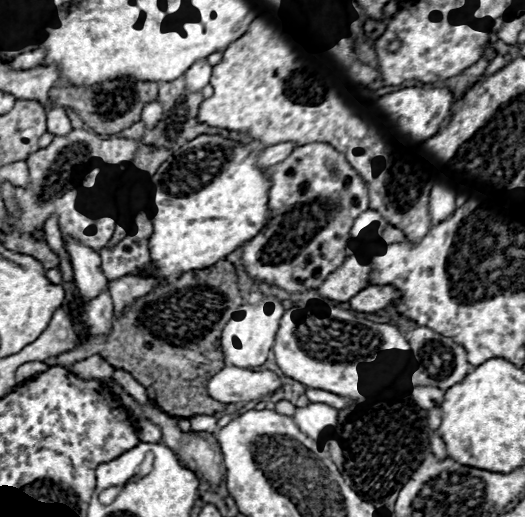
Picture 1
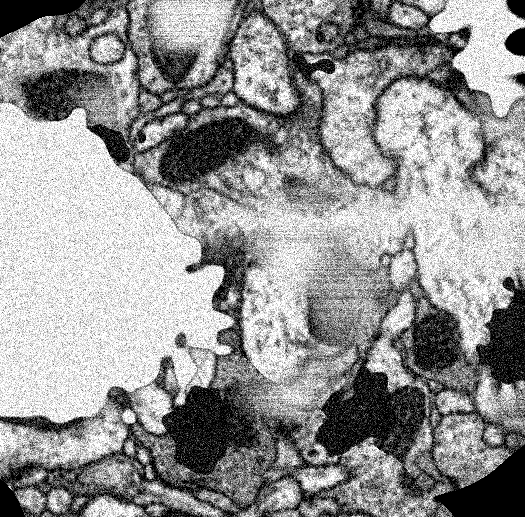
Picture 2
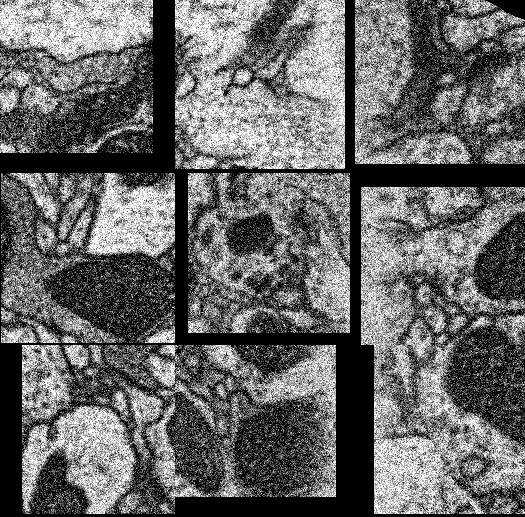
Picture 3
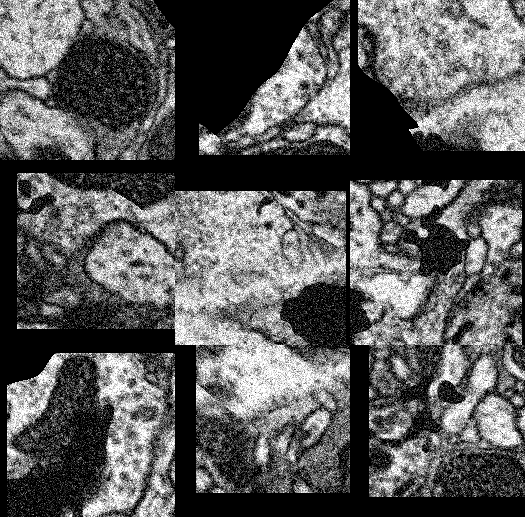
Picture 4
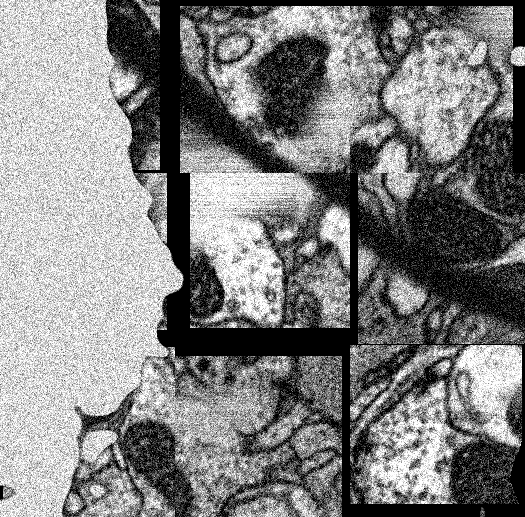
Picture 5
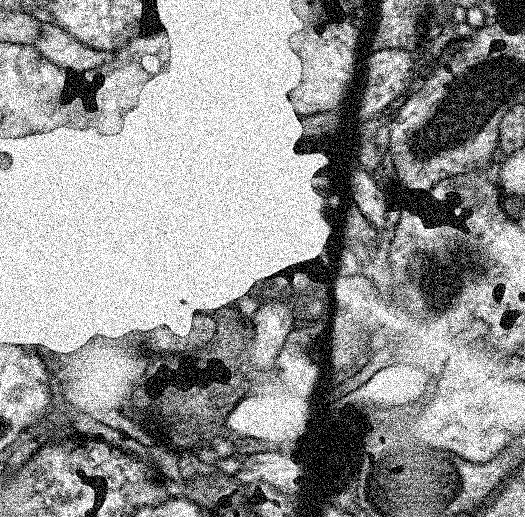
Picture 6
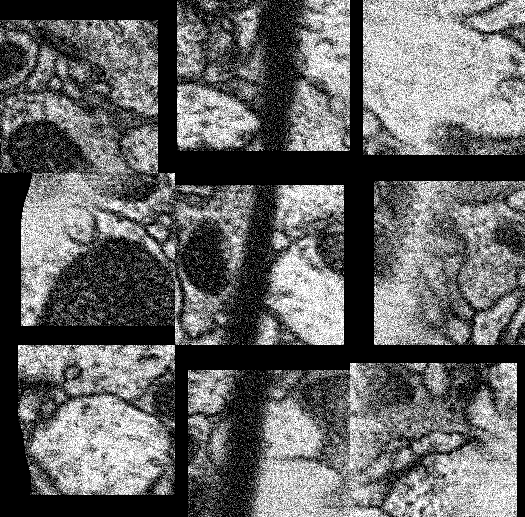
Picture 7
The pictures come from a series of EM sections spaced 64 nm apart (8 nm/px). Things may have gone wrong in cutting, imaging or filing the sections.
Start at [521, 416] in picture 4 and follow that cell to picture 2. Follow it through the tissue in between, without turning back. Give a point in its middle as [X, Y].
[148, 403]

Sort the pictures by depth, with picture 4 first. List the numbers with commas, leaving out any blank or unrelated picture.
4, 3, 7, 1, 2, 5, 6

